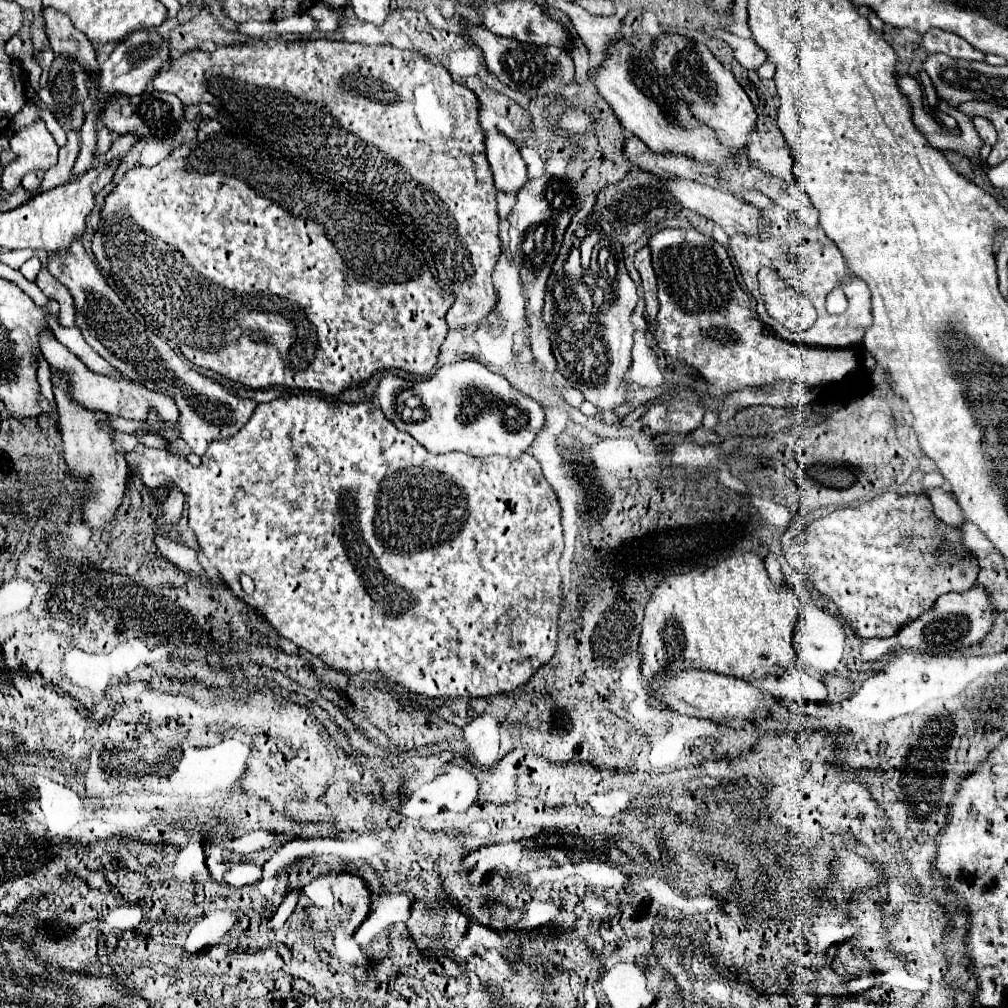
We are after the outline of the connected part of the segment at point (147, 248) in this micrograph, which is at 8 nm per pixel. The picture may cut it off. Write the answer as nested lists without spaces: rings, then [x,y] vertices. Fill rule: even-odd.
[[[202,120],[196,142],[176,148],[166,160],[152,168],[132,168],[124,174],[120,184],[106,196],[102,208],[100,230],[94,234],[92,252],[100,264],[102,276],[122,298],[126,308],[150,330],[160,332],[162,338],[174,342],[180,352],[196,366],[212,370],[228,380],[248,388],[286,386],[300,390],[318,390],[328,396],[340,396],[346,388],[368,382],[378,370],[404,370],[408,374],[426,374],[438,358],[438,348],[446,338],[446,312],[454,304],[454,294],[436,284],[424,254],[384,218],[368,202],[362,202],[348,192],[336,190],[332,184],[320,180],[298,168],[286,158],[268,156],[266,150],[254,142],[232,136],[216,120]],[[130,222],[144,234],[130,234]]]

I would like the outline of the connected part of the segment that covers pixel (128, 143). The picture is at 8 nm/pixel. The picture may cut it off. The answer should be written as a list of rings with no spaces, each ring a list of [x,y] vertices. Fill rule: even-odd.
[[[130,134],[128,136],[118,136],[116,140],[114,140],[114,144],[112,144],[112,148],[104,154],[104,160],[102,162],[112,162],[112,160],[116,160],[116,158],[122,158],[132,146],[134,146],[134,142],[136,142],[138,138],[132,138]]]

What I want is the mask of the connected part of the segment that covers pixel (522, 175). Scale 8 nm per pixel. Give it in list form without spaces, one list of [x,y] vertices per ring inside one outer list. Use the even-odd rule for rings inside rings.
[[[486,134],[486,156],[500,192],[516,192],[528,180],[526,164],[518,148],[502,134]]]

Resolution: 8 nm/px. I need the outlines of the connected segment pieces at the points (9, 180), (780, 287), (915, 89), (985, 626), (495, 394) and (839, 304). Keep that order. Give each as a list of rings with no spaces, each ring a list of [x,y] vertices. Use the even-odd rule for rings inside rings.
[[[42,120],[20,128],[10,138],[14,160],[2,172],[2,188],[14,192],[22,186],[22,178],[34,170],[48,170],[58,162],[58,144]]]
[[[760,268],[758,272],[760,292],[766,300],[766,310],[772,318],[776,318],[782,326],[792,332],[804,332],[816,320],[814,310],[810,306],[800,306],[800,298],[794,304],[794,290],[770,268]]]
[[[902,76],[898,82],[900,90],[910,98],[914,110],[922,110],[922,86],[912,78],[912,76]]]
[[[974,586],[964,594],[950,592],[940,596],[928,612],[924,612],[920,618],[916,618],[914,622],[904,626],[904,630],[900,630],[890,638],[864,640],[860,654],[864,662],[882,660],[888,654],[900,654],[906,650],[924,652],[926,656],[940,656],[940,654],[950,654],[954,650],[964,650],[980,644],[980,640],[990,632],[990,628],[992,628],[992,606],[988,594],[984,588]]]
[[[462,360],[442,366],[430,380],[414,384],[412,390],[416,396],[420,396],[426,410],[424,422],[404,422],[400,414],[394,412],[396,406],[392,404],[384,404],[382,408],[388,410],[388,418],[396,428],[408,432],[434,454],[464,452],[470,456],[520,456],[532,446],[536,434],[544,428],[544,408],[538,402],[528,396],[518,396],[520,392],[516,392],[506,382],[506,378],[492,374],[486,366],[474,360]],[[474,390],[480,390],[480,394],[484,396],[492,396],[492,402],[488,406],[482,406],[480,414],[466,416],[462,412],[464,402],[470,400],[470,394],[474,394]],[[506,410],[516,410],[516,414],[508,418]]]
[[[837,288],[836,291],[831,291],[826,297],[826,308],[831,314],[839,314],[845,311],[847,308],[847,301],[843,297],[843,291],[841,288]]]

